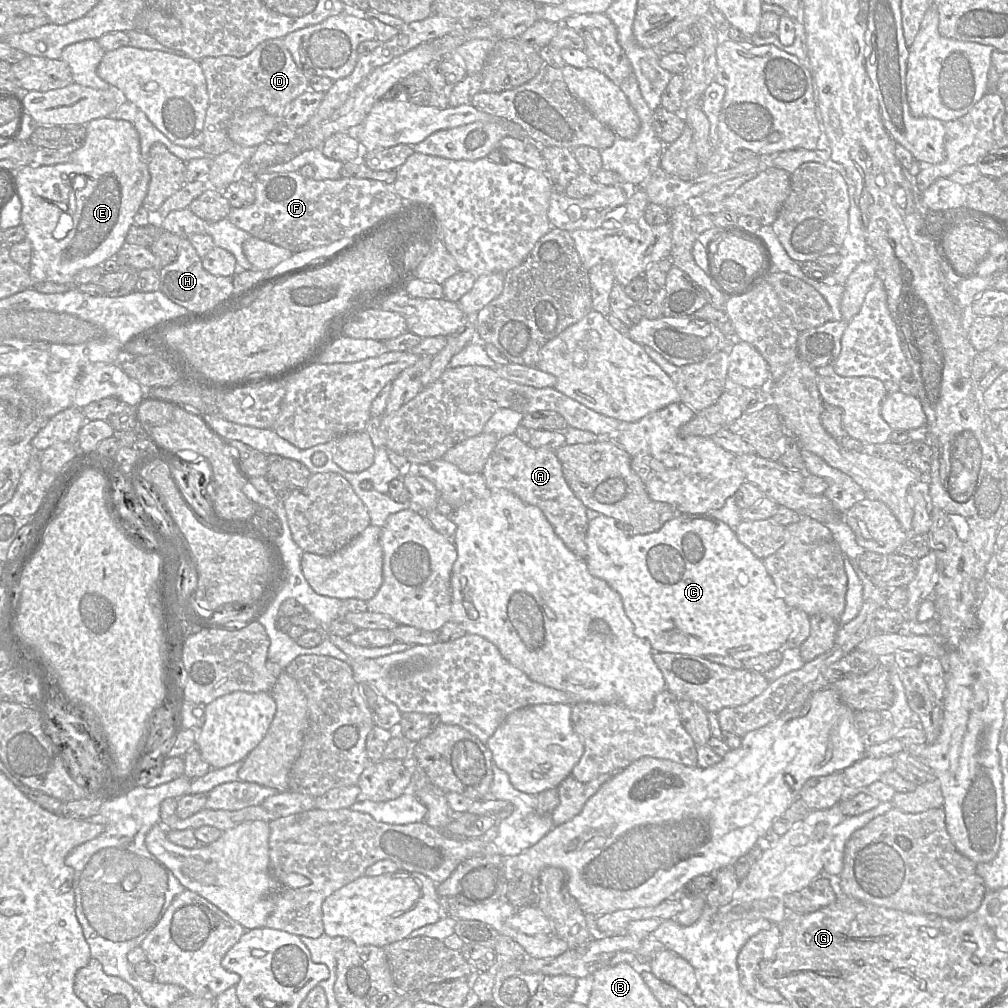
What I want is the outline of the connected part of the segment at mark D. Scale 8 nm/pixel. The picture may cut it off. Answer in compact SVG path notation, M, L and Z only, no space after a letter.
M281 38L261 42L244 57L208 56L201 59L200 64L206 77L209 95L201 148L211 157L229 151L236 145L228 135L228 126L234 117L260 108L282 119L286 106L309 89L307 78L295 64Z

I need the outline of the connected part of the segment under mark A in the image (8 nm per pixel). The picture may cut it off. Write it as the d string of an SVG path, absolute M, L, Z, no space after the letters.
M511 434L497 442L482 474L490 490L505 489L524 503L538 507L566 547L587 563L586 533L589 522L587 507L569 487L554 450L534 448Z

